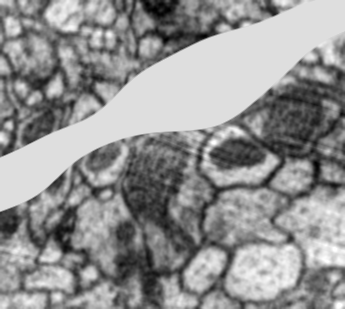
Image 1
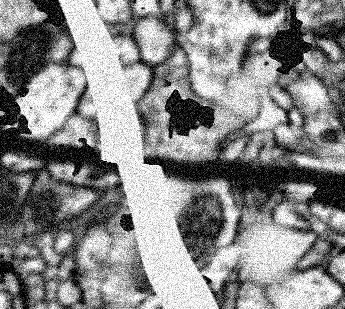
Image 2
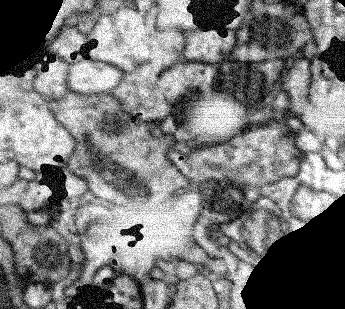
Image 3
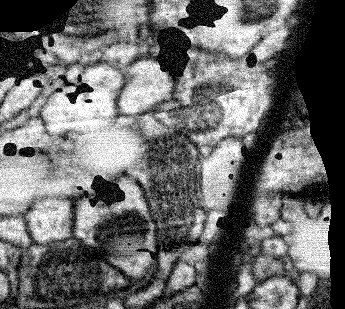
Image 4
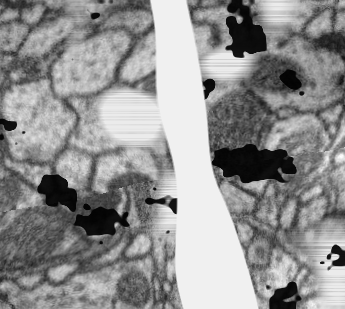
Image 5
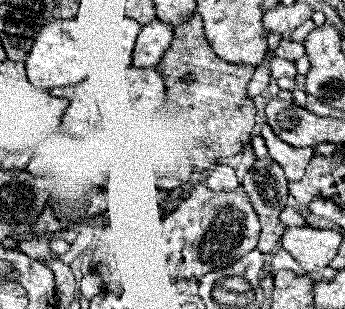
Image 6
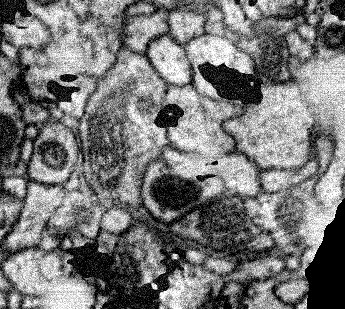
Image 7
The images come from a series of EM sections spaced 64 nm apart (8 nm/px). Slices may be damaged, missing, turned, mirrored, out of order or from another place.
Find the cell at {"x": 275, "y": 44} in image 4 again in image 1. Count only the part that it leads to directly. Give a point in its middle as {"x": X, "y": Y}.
{"x": 89, "y": 275}

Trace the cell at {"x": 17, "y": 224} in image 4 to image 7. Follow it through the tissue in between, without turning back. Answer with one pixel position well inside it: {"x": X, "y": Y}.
{"x": 274, "y": 181}

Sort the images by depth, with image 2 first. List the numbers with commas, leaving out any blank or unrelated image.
2, 6, 3, 7, 1, 5, 4

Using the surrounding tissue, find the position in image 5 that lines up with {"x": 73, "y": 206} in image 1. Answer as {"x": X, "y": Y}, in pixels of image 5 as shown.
{"x": 334, "y": 101}

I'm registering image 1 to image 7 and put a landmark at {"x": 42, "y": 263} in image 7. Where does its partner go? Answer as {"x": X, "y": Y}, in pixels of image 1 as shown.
{"x": 84, "y": 11}

